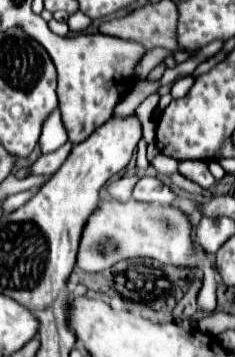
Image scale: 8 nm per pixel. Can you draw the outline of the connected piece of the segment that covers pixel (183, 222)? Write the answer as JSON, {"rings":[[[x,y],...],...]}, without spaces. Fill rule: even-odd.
{"rings":[[[102,199],[98,209],[88,219],[80,249],[78,265],[84,271],[104,271],[122,259],[150,257],[166,265],[194,265],[202,263],[204,273],[214,273],[214,259],[204,255],[200,249],[192,249],[190,223],[182,211],[170,205],[144,205],[144,203],[118,203]]]}

